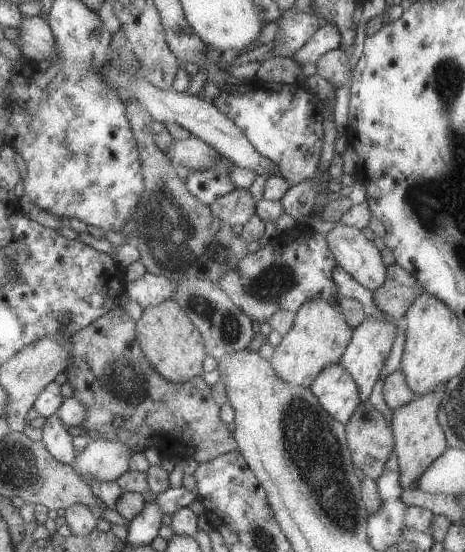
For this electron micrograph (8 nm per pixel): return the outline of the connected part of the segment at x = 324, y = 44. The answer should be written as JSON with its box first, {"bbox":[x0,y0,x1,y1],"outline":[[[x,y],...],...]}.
{"bbox":[293,24,340,63],"outline":[[[333,24],[321,26],[311,39],[298,49],[293,57],[297,61],[316,63],[316,61],[325,53],[340,47],[340,33]]]}

